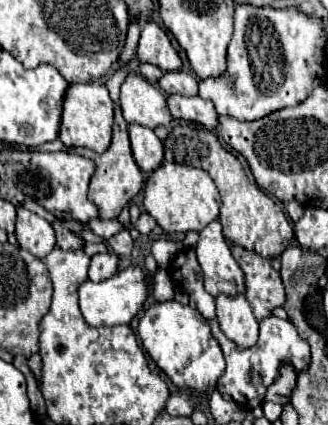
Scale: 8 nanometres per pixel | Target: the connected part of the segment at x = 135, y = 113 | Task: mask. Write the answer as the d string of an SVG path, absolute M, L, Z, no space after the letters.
M129 74L121 86L121 108L129 124L141 124L147 128L171 124L171 112L167 108L167 96L161 88L147 82L141 74Z

